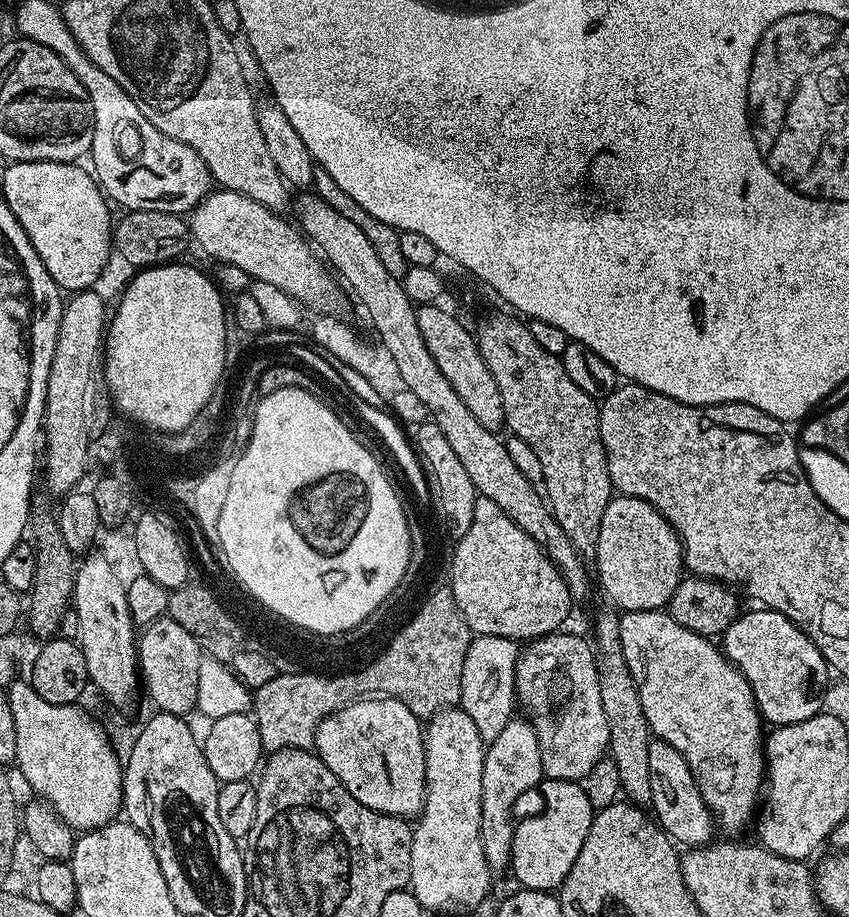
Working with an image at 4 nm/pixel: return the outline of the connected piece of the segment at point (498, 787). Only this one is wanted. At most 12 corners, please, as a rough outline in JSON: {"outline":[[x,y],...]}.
{"outline":[[513,717],[483,762],[479,834],[488,867],[511,863],[513,806],[544,767],[531,721]]}

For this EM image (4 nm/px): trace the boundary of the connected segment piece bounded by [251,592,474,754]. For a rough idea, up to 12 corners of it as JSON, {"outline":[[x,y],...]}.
{"outline":[[440,592],[363,675],[287,676],[251,699],[265,753],[311,749],[369,694],[459,705],[473,635]]}

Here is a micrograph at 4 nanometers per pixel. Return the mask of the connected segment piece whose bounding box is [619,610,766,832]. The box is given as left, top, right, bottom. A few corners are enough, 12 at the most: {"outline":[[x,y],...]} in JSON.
{"outline":[[667,611],[624,612],[651,735],[723,831],[753,819],[766,728],[750,684]]}

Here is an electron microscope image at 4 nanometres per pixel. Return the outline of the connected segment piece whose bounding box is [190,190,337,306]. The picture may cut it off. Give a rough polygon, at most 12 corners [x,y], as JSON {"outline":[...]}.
{"outline":[[227,190],[190,213],[190,236],[305,305],[337,281],[300,228]]}

